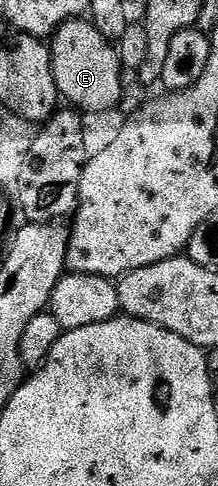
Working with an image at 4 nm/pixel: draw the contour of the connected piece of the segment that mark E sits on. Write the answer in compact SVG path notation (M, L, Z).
M87 19L67 21L56 29L49 41L53 79L59 88L59 96L68 106L79 111L99 112L114 109L120 104L125 88L125 70L119 64L116 46L97 31Z

